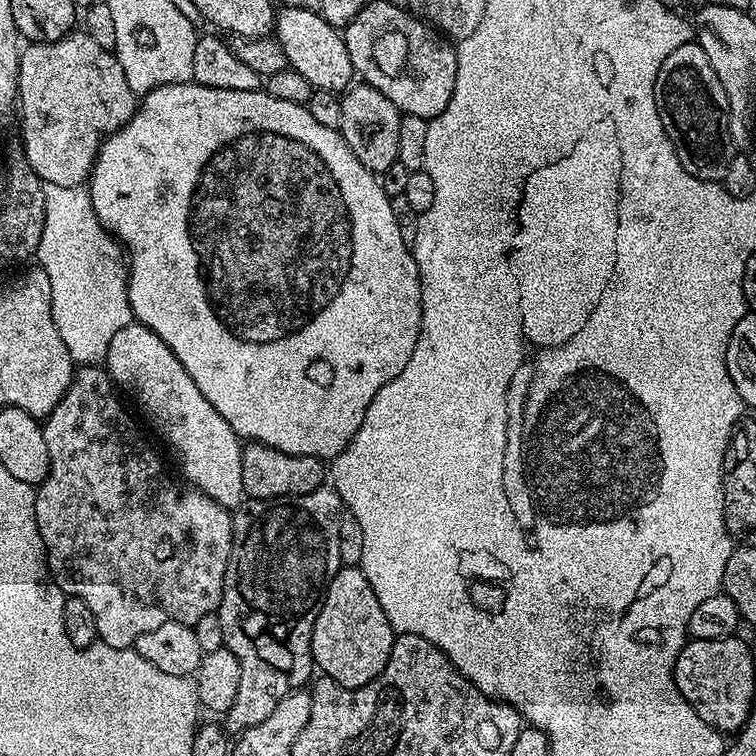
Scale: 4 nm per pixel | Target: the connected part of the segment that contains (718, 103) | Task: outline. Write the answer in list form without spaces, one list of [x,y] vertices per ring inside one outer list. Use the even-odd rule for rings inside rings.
[[[682,42],[662,62],[654,82],[654,98],[680,165],[699,180],[723,181],[726,166],[734,155],[732,137],[728,135],[728,99],[700,44]]]

